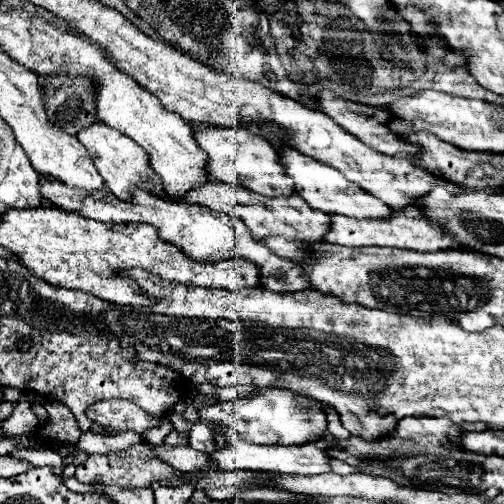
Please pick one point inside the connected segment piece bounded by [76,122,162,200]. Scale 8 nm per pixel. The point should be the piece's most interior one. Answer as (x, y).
(122, 163)

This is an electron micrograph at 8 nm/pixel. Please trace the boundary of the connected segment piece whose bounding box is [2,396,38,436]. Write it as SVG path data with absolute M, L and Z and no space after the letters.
M26 396L20 398L16 410L12 412L12 416L8 420L2 422L2 428L8 436L20 436L20 434L28 434L36 428L38 418L34 416L34 412L30 410L30 402Z

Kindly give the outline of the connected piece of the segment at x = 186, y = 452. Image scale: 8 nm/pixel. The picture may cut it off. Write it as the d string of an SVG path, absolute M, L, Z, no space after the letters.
M156 446L156 454L178 468L180 472L194 472L198 468L212 468L212 460L208 454L196 452L192 446Z

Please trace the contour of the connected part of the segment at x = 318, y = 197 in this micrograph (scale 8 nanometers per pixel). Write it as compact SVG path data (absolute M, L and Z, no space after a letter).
M284 148L284 152L278 152L278 156L280 156L280 164L284 164L286 172L294 178L296 194L300 194L312 208L322 212L336 212L352 218L388 218L390 216L390 208L382 200L376 200L376 196L364 190L350 188L350 182L334 168L316 162L294 148Z

